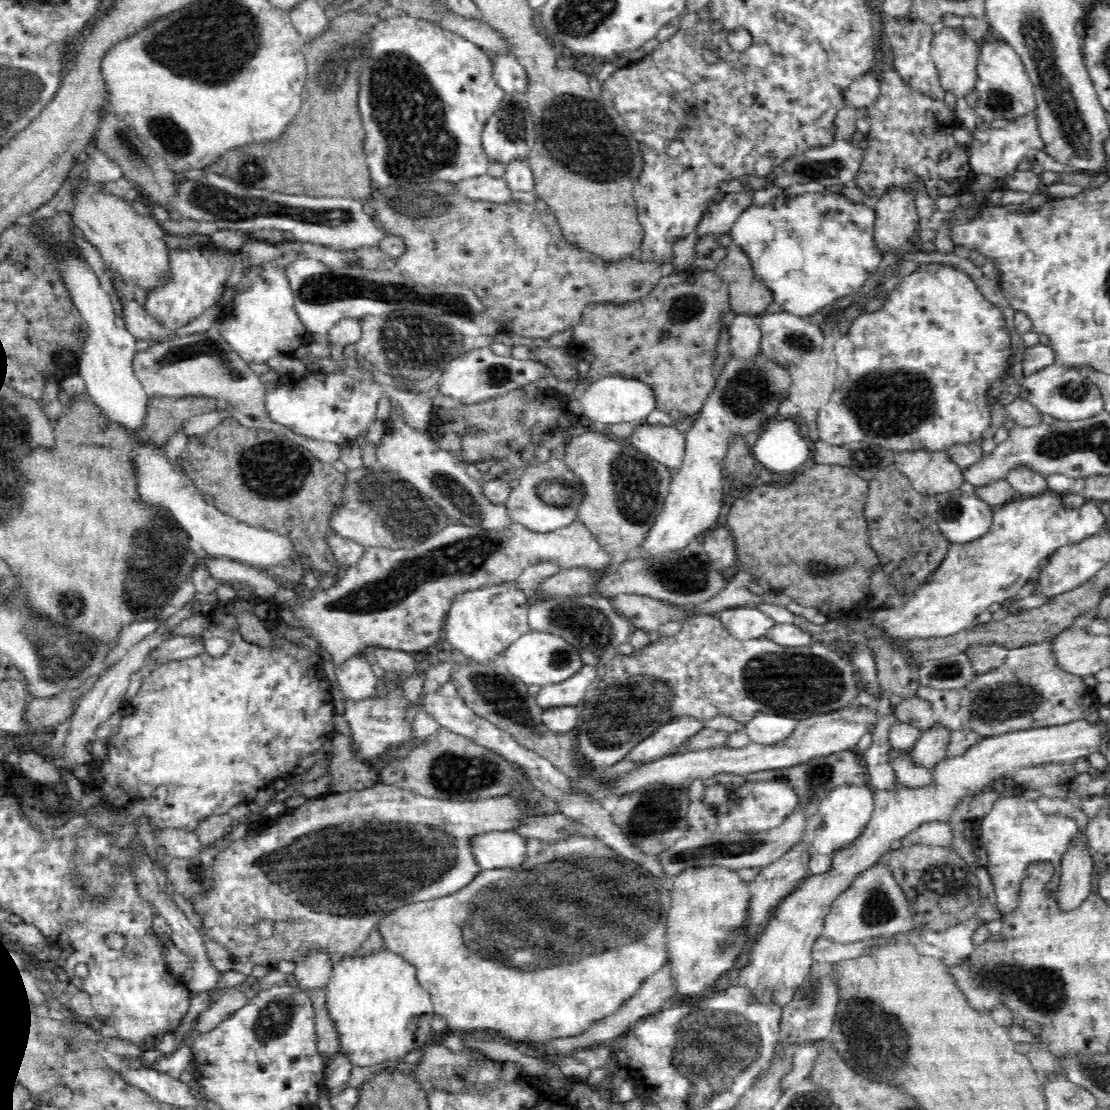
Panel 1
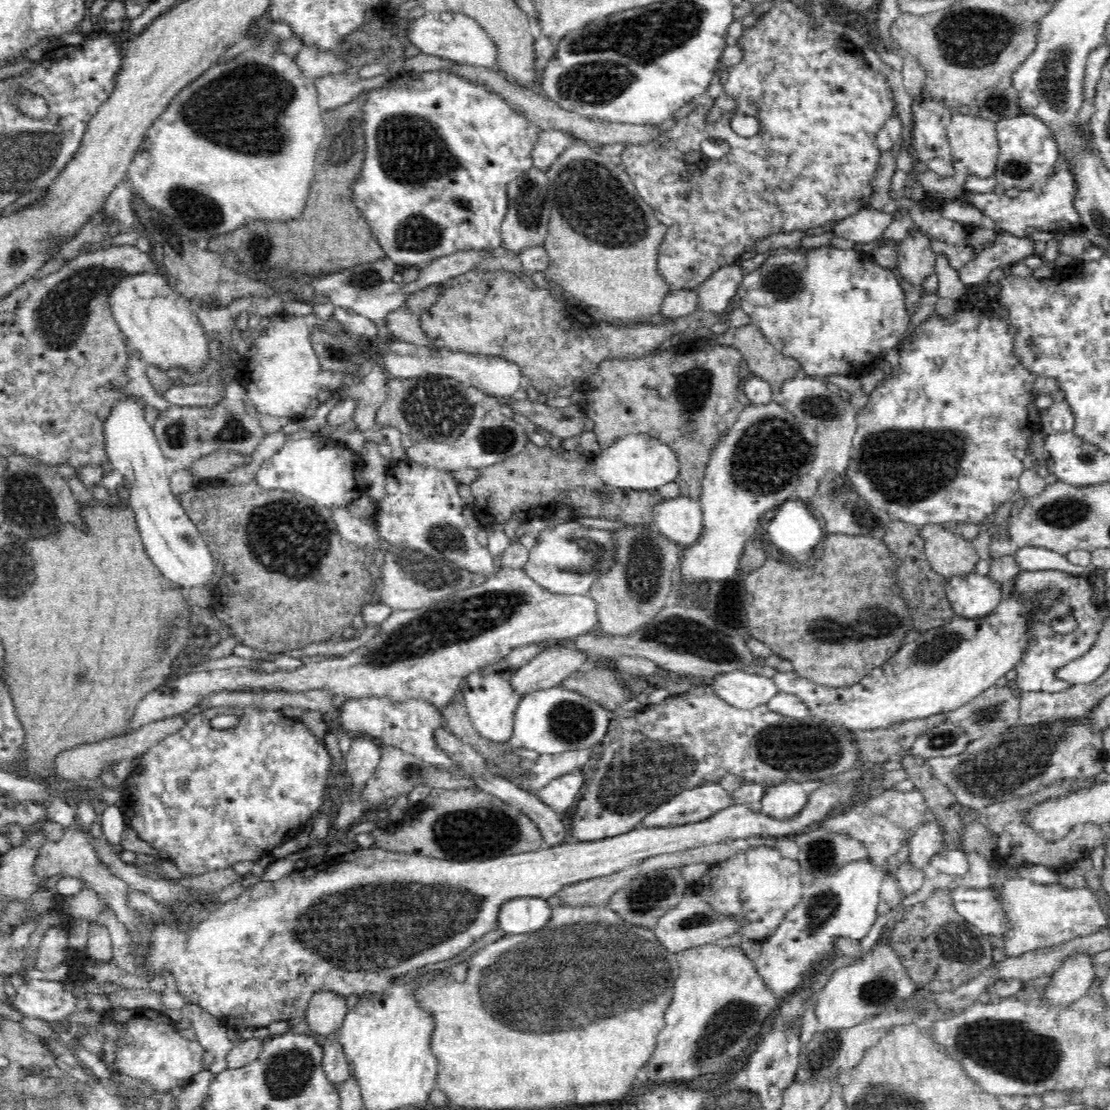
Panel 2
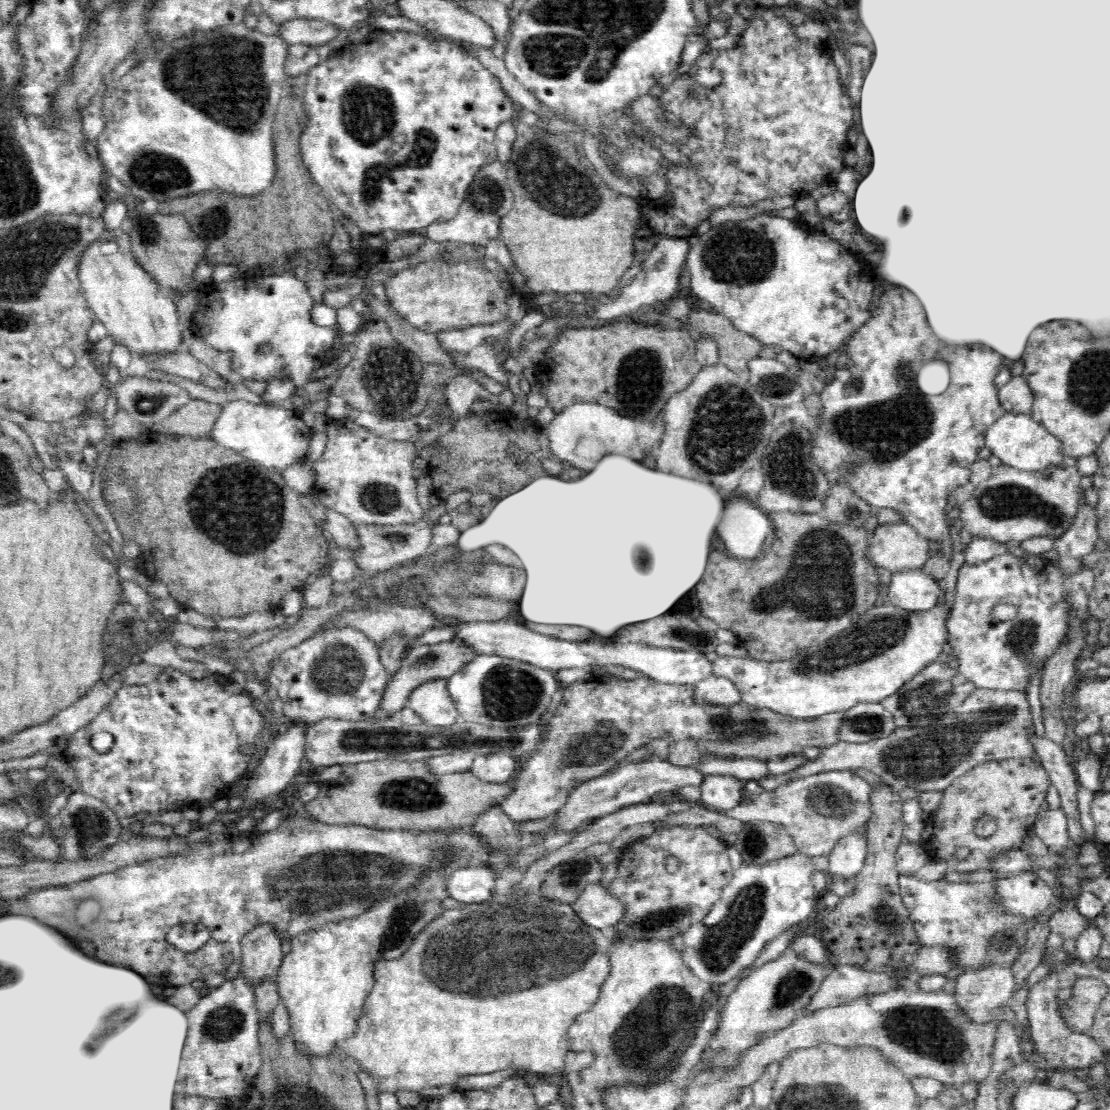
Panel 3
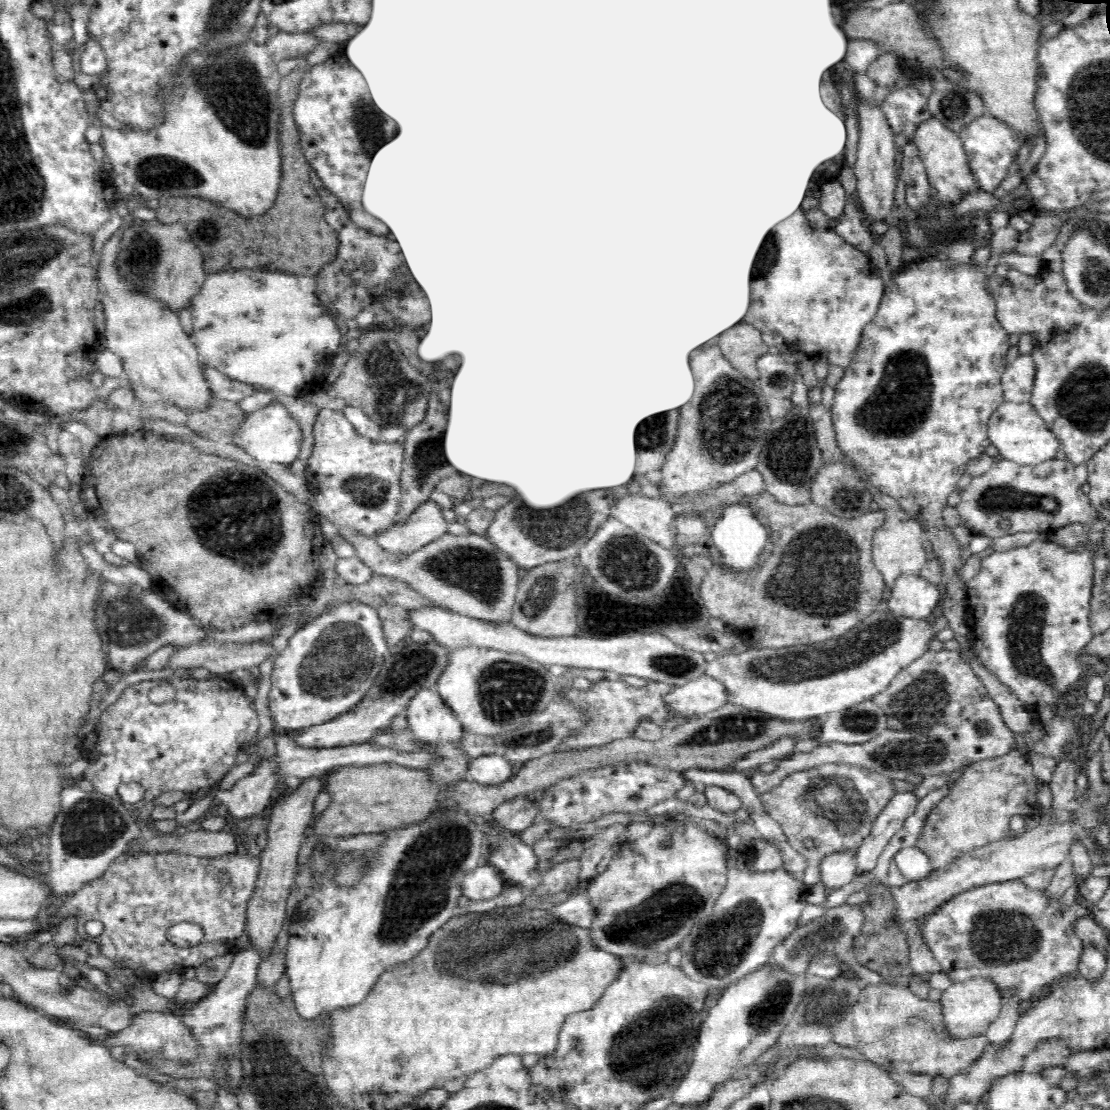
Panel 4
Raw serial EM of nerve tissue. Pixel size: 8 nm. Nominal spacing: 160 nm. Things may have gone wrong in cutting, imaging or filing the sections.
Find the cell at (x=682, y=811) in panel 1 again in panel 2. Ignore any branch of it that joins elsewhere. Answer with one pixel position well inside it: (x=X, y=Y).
(x=644, y=901)

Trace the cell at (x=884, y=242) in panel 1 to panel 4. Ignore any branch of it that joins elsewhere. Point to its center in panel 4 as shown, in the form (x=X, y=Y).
(x=875, y=169)

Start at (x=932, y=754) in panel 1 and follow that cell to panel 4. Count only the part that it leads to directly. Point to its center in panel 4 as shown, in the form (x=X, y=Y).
(x=837, y=871)

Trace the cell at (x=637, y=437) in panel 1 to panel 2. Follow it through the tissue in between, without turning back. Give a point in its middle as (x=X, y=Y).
(x=680, y=519)

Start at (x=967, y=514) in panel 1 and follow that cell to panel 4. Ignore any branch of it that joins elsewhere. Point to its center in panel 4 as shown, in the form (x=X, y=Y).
(x=913, y=597)

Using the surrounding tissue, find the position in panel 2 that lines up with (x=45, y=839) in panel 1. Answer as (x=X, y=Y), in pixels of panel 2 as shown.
(x=56, y=899)

